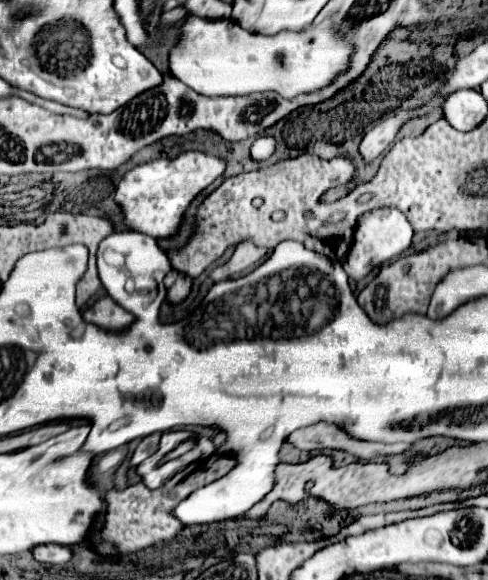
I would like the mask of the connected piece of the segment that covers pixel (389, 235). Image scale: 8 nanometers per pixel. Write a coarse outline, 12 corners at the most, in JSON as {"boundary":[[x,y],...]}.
{"boundary":[[396,207],[358,217],[340,263],[352,279],[410,247],[412,225]]}

